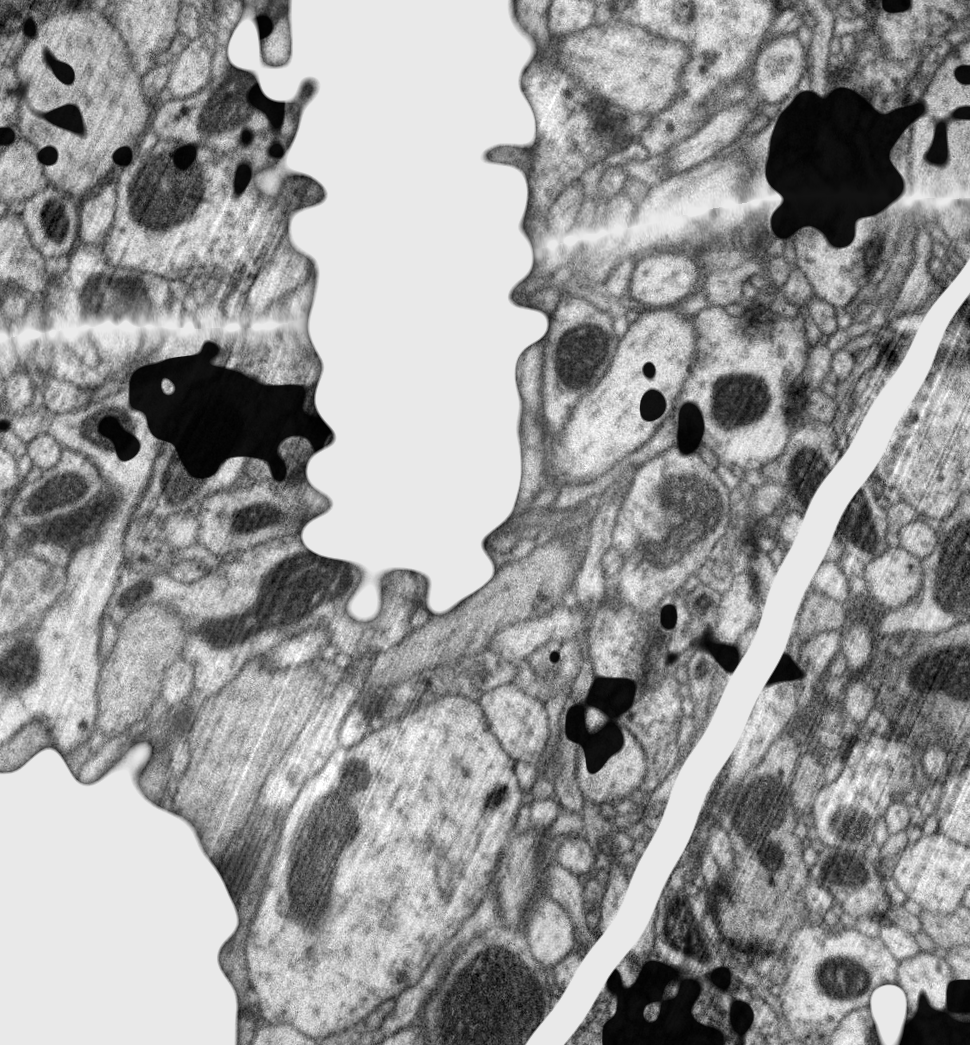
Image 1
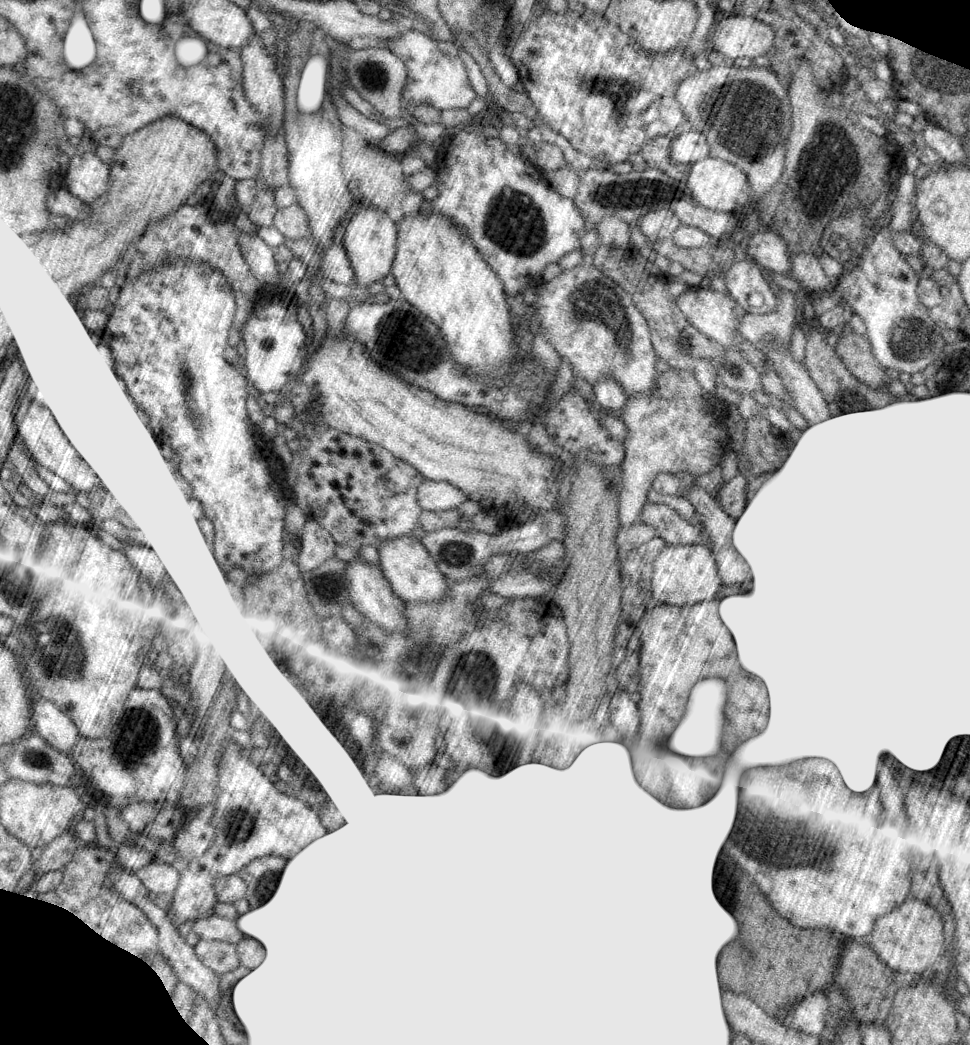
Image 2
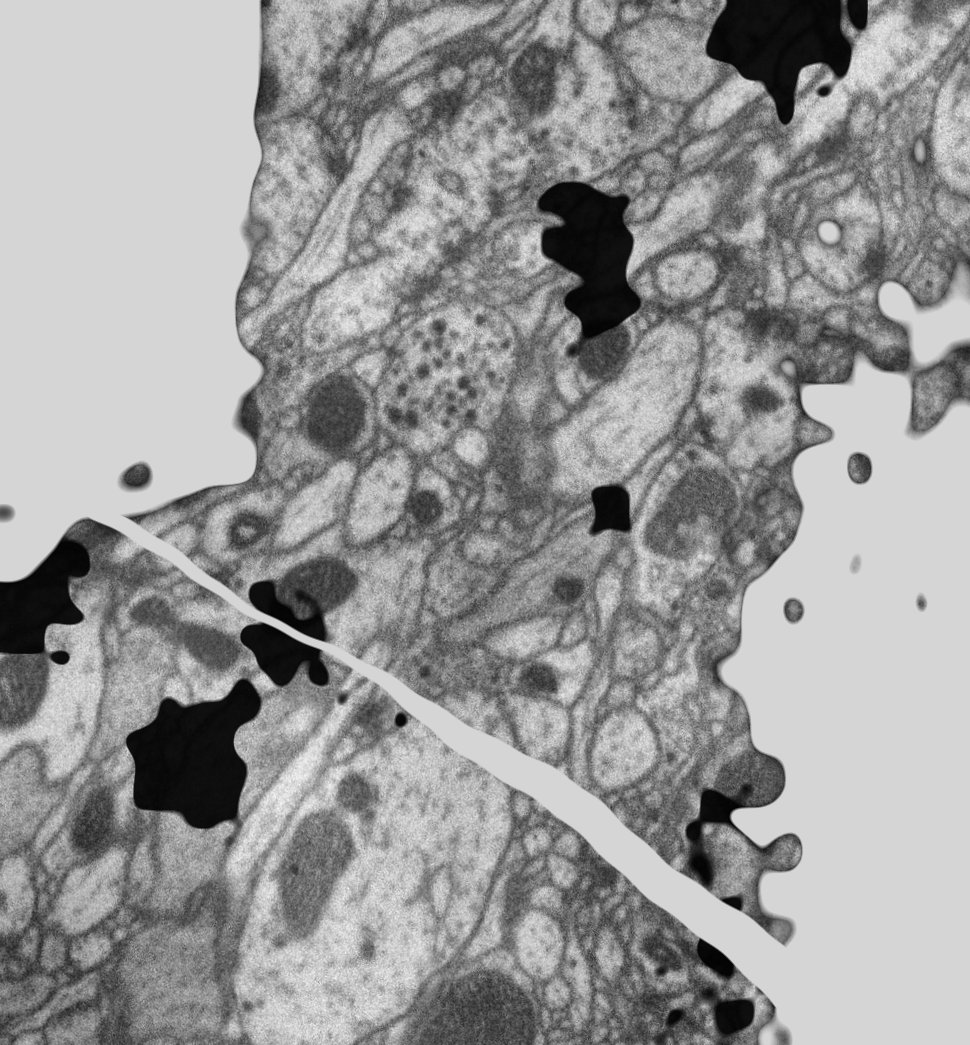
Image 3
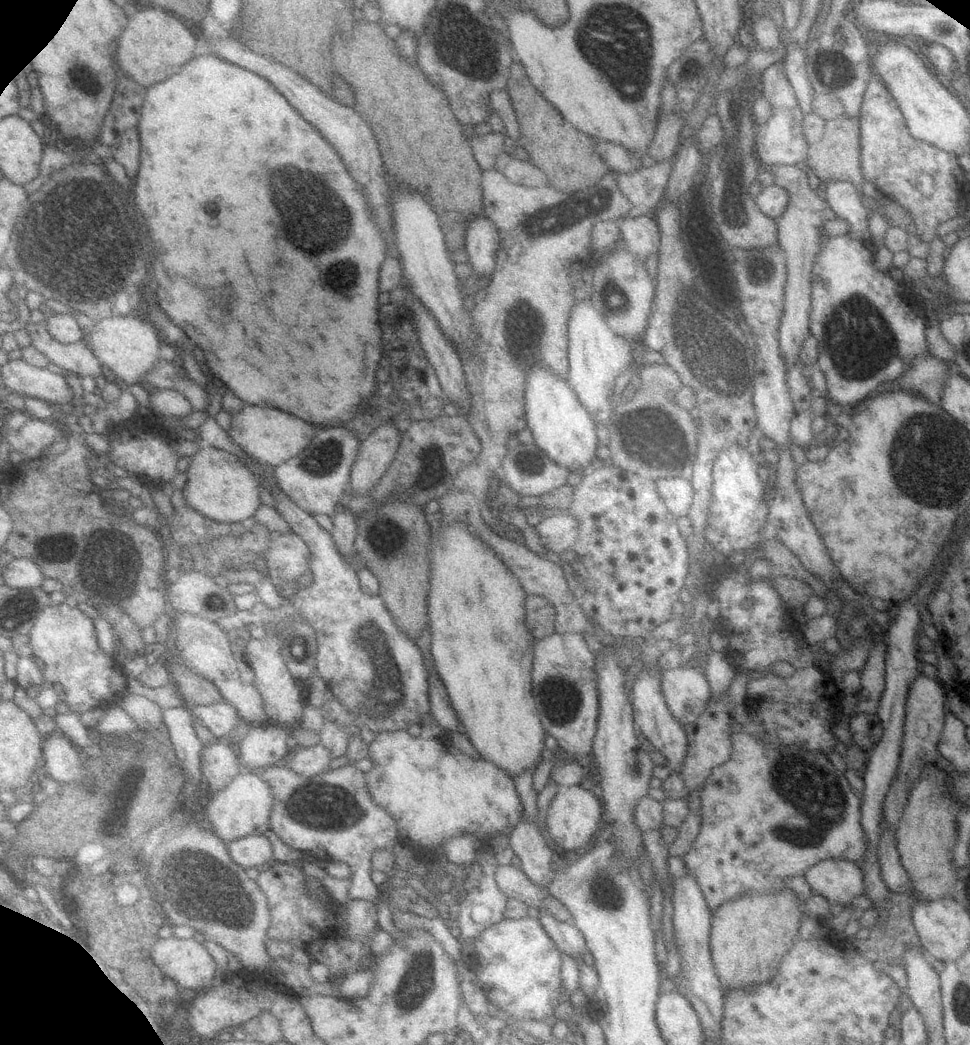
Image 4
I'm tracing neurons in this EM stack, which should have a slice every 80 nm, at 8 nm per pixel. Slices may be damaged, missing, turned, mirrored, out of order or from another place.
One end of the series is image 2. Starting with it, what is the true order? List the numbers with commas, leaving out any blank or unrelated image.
2, 1, 3, 4

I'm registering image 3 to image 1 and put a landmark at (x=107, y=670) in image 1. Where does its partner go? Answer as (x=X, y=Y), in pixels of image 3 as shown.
(x=111, y=688)

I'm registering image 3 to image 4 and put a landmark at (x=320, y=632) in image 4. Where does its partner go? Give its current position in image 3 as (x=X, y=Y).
(x=683, y=577)

